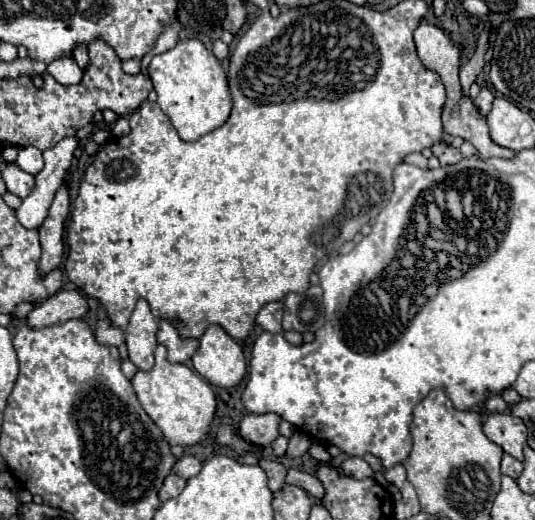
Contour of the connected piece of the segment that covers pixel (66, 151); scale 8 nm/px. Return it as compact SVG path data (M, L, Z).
M64 138L56 146L44 152L44 168L36 174L34 190L22 200L22 206L16 210L18 222L28 230L38 230L48 216L48 208L54 200L56 190L60 188L70 164L72 152L78 146L76 138Z

